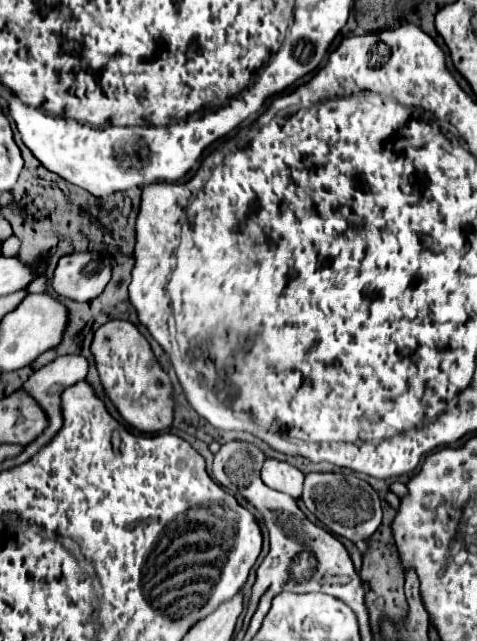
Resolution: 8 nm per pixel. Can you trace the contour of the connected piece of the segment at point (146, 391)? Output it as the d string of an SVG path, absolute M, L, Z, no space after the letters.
M108 321L96 329L90 345L94 365L106 397L114 403L120 417L144 433L168 429L172 423L172 387L168 375L154 361L152 349L130 321Z

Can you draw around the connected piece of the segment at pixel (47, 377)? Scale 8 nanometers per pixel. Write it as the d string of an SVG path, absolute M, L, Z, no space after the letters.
M68 355L68 357L58 357L52 363L44 365L42 369L34 371L22 385L24 391L28 391L36 403L44 409L48 427L46 431L36 439L42 443L48 443L56 431L62 427L60 419L60 393L70 387L72 383L78 383L86 377L88 373L88 361L80 355Z

